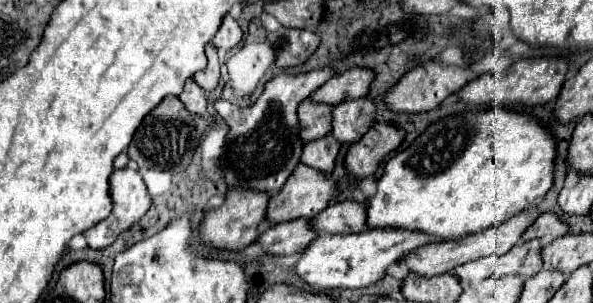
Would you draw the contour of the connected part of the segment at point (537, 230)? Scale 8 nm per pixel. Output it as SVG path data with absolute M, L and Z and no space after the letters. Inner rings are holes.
M543 213L537 217L537 221L531 223L531 227L527 227L527 231L521 235L521 241L529 241L529 239L543 239L543 241L553 241L559 239L567 233L567 227L551 213Z

